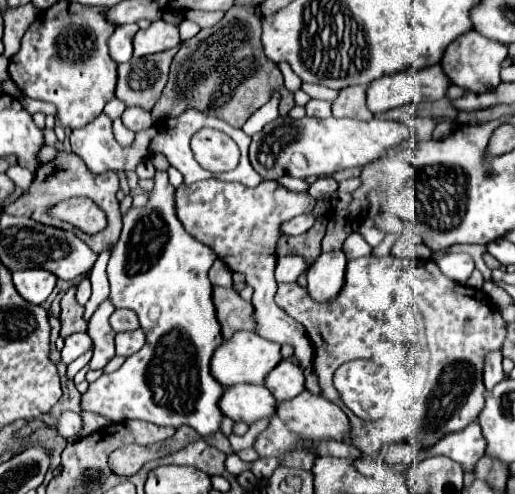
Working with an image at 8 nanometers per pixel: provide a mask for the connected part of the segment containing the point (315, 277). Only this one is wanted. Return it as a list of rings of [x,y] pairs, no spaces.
[[[343,252],[319,254],[319,258],[311,264],[311,270],[307,274],[309,296],[321,304],[333,300],[343,290],[345,268],[347,260]]]

